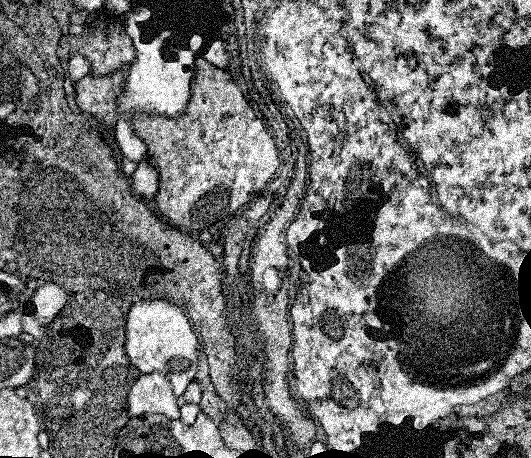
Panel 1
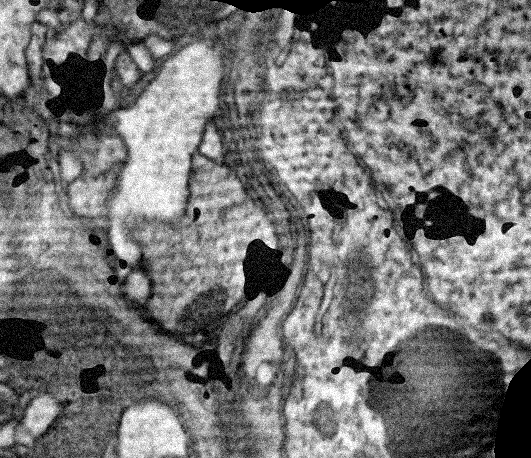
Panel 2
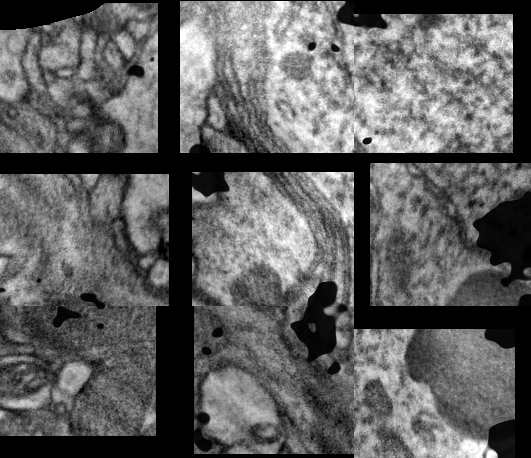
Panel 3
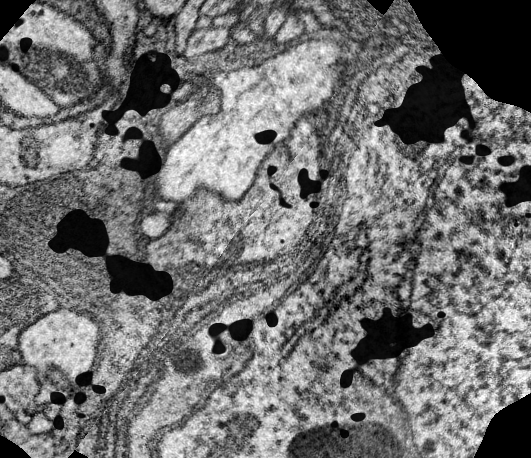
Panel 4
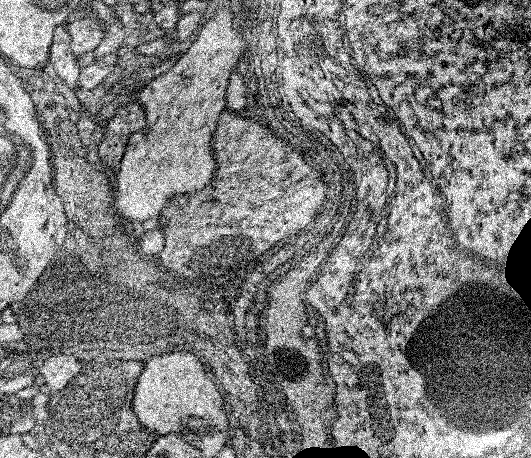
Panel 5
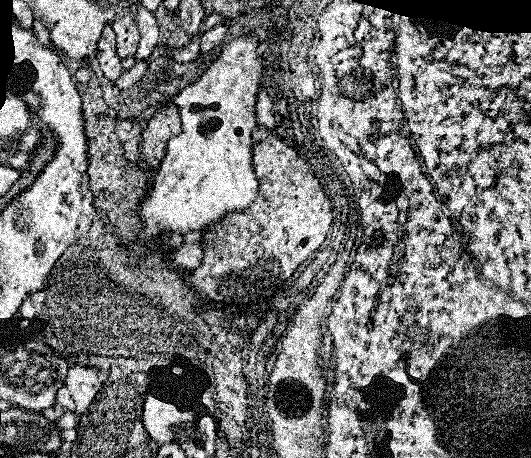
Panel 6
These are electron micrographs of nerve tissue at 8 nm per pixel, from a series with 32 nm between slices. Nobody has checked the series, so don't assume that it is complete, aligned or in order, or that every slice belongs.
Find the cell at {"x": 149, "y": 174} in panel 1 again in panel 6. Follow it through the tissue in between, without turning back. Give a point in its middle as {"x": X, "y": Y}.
{"x": 188, "y": 257}

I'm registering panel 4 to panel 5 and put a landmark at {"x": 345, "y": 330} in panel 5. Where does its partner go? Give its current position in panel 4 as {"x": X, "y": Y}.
{"x": 260, "y": 374}

